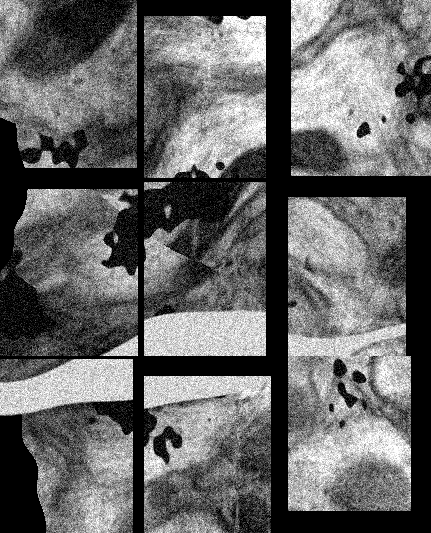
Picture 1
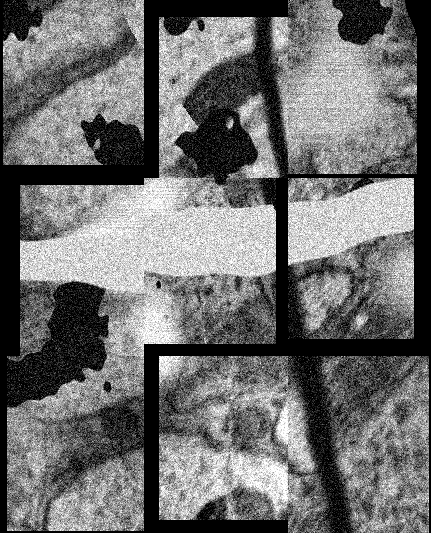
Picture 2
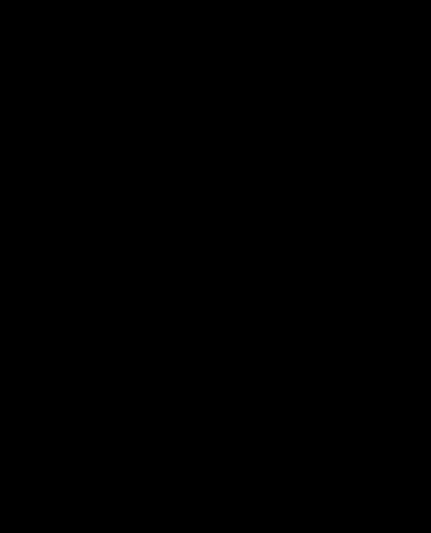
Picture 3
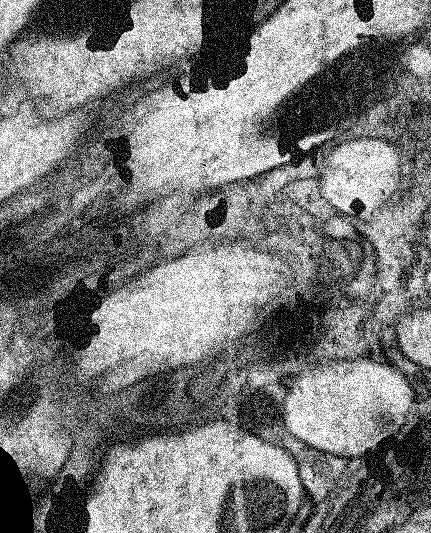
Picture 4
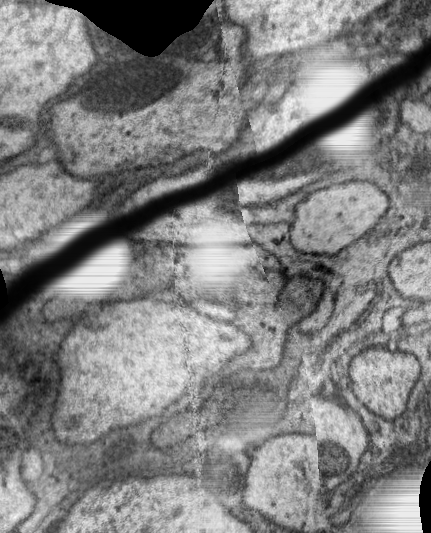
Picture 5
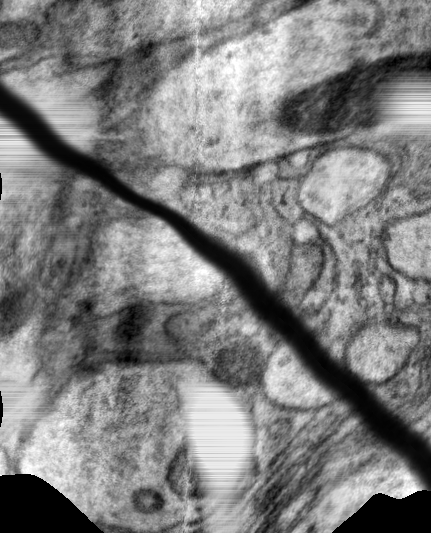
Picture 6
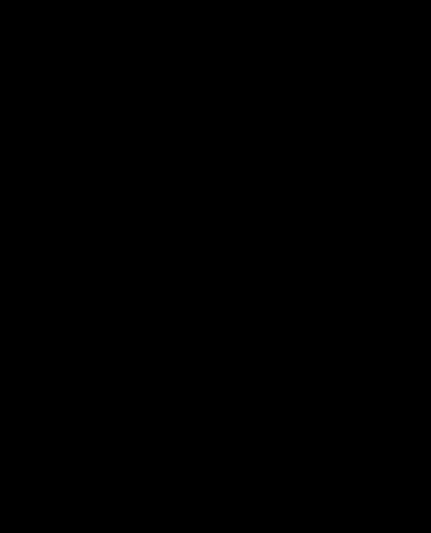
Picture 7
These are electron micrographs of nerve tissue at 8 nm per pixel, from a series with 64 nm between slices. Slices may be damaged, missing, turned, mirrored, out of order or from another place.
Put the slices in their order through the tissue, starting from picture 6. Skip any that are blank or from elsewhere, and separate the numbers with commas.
6, 4, 5, 1, 2

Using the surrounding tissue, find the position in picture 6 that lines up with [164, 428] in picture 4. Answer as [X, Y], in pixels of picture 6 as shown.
[134, 354]

